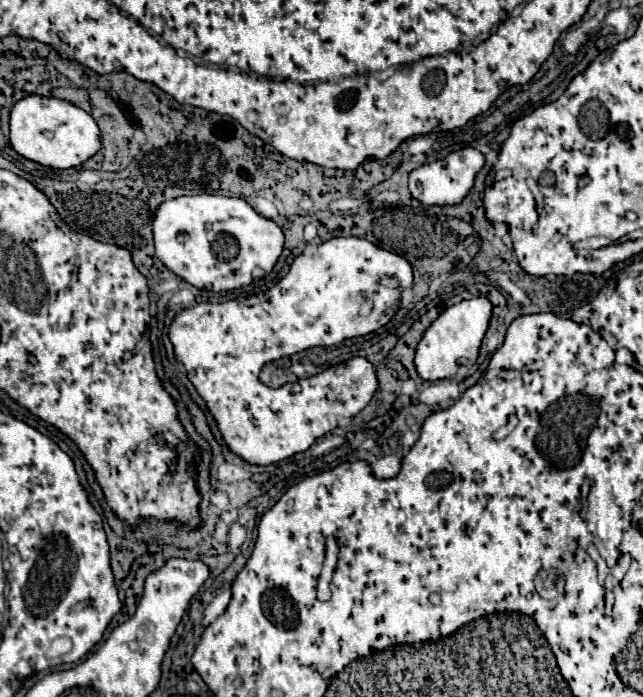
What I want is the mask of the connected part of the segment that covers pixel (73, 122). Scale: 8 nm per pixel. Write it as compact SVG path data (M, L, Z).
M28 95L12 107L10 145L22 157L54 169L78 167L102 147L100 129L84 109L62 99L42 95Z

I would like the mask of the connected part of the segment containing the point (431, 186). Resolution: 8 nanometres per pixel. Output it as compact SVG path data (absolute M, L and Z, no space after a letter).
M466 147L466 149L454 151L440 161L414 169L410 173L410 193L422 205L460 205L462 199L470 193L476 173L482 167L484 167L484 155L478 149Z

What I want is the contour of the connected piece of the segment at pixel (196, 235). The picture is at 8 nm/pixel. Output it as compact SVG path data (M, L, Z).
M194 195L194 197L176 197L170 201L164 201L154 213L152 229L154 229L156 257L178 277L206 291L232 291L232 289L250 285L254 279L262 279L274 269L284 249L282 229L274 221L258 215L240 197Z

